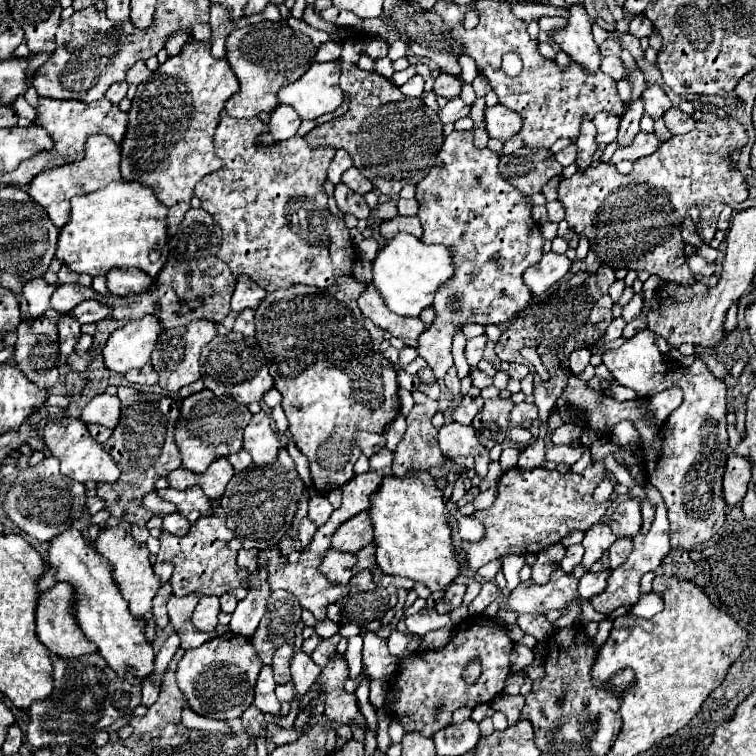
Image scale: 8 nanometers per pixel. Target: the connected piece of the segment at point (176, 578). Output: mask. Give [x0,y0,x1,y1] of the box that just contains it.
[157,504,241,596]

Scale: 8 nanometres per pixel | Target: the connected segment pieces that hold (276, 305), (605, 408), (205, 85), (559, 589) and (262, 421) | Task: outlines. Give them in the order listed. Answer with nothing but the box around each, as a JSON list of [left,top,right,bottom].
[[255,276,401,494],[563,376,643,436],[121,40,239,236],[507,568,579,614],[243,412,281,464]]

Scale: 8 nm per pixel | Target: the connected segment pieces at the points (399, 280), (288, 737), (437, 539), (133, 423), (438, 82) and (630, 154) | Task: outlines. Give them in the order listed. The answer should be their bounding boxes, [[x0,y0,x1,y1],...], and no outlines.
[[373,234,453,316],[273,728,301,746],[369,472,461,592],[97,386,181,526],[433,74,461,100],[611,132,661,164]]

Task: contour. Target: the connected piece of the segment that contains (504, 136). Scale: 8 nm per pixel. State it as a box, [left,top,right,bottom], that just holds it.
[485,104,521,142]

